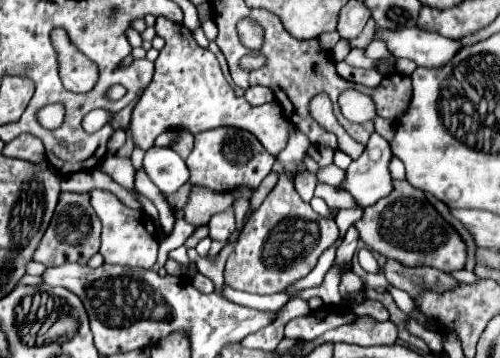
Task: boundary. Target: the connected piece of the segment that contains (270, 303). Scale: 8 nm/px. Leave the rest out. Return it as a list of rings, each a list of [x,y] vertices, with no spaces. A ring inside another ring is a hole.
[[[224,288],[224,296],[230,298],[230,302],[242,304],[242,306],[250,306],[250,308],[258,308],[264,312],[276,312],[284,300],[290,300],[292,296],[286,294],[274,294],[274,296],[252,296],[252,294],[244,294],[244,292],[236,292],[232,288]]]

